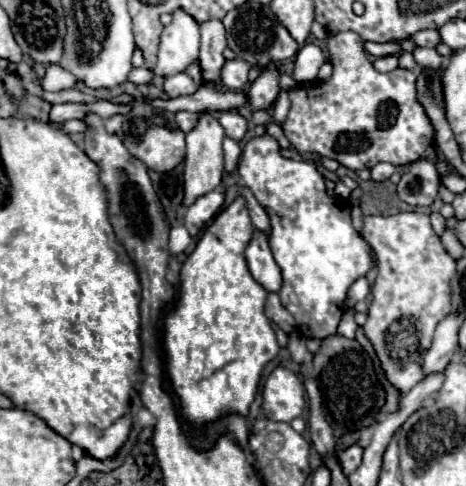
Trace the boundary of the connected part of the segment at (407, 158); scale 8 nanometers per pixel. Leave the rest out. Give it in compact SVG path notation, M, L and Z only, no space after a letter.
M346 32L346 34L336 34L326 38L328 50L330 50L330 60L334 66L332 80L330 82L312 82L306 86L298 86L290 90L292 108L290 114L284 122L284 132L290 144L300 152L300 154L318 154L326 158L338 160L342 166L350 170L362 170L362 168L372 168L378 162L390 162L394 166L410 164L414 160L426 158L434 162L434 134L432 134L432 124L428 118L424 118L424 108L416 102L416 76L410 70L396 68L388 74L380 74L374 70L372 64L368 64L368 56L364 50L364 44L358 34Z

